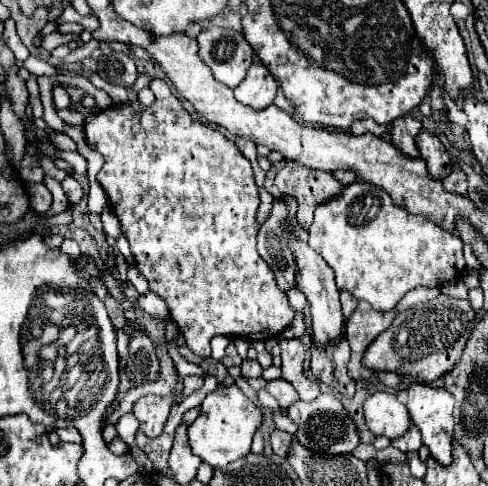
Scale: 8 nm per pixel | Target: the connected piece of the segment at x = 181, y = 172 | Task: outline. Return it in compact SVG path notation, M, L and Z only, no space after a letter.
M153 79L151 81L151 91L155 93L155 103L151 107L143 107L137 101L135 103L125 103L125 105L111 105L111 107L103 109L101 113L89 115L85 119L85 139L87 139L87 145L89 145L89 149L101 153L103 159L105 159L101 171L97 173L97 181L105 189L105 193L109 197L109 203L111 203L113 211L117 213L119 221L121 221L121 229L123 229L123 233L129 239L129 245L131 245L131 251L133 251L135 265L137 265L139 273L147 279L149 289L153 293L157 293L159 297L163 297L163 301L169 307L171 319L177 323L177 327L185 335L187 347L195 355L199 355L199 357L209 357L211 355L209 341L215 335L233 335L233 337L243 337L247 341L265 341L265 339L277 337L281 331L285 331L291 325L291 321L295 317L295 311L289 305L287 295L275 285L275 277L273 277L271 269L259 257L257 247L255 247L255 237L257 237L257 231L259 231L259 225L257 225L259 187L255 185L251 163L241 155L241 151L235 147L233 141L229 141L217 129L211 129L209 125L199 123L195 117L191 117L185 111L185 107L181 105L181 101L171 93L169 85L163 79Z

